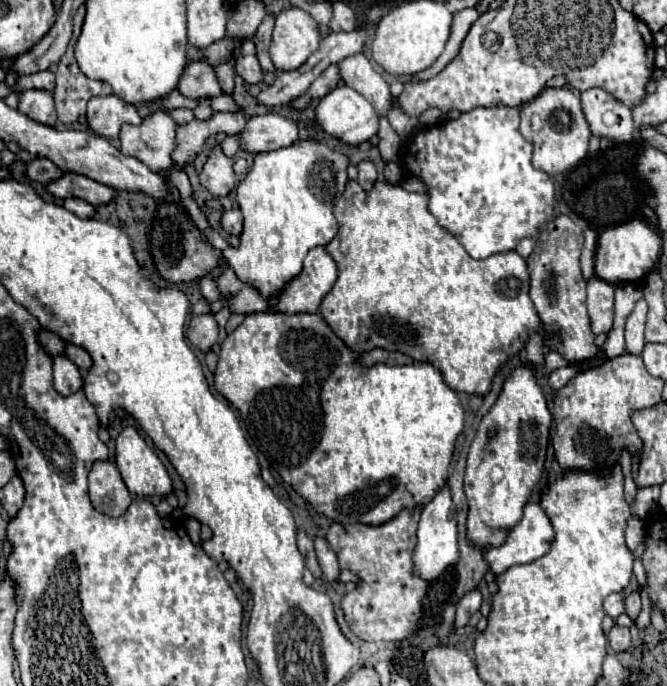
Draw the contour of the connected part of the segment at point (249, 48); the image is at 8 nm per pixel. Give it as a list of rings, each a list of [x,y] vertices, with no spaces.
[[[245,40],[241,46],[241,54],[235,60],[235,70],[245,82],[261,82],[263,80],[263,70],[259,66],[259,60],[255,56],[255,44],[251,40]]]

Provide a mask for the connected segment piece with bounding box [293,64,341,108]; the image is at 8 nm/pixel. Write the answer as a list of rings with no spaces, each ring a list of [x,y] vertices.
[[[331,64],[329,68],[325,68],[315,78],[315,82],[309,86],[309,90],[305,94],[301,94],[297,100],[293,100],[293,108],[305,108],[313,98],[323,98],[333,88],[337,88],[339,82],[341,82],[341,78],[339,78],[339,66],[337,64]]]

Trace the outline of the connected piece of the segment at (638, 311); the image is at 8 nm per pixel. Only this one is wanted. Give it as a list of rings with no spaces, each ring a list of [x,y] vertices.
[[[639,300],[625,324],[625,348],[633,356],[639,356],[645,346],[645,340],[643,340],[645,318],[647,318],[647,302]]]

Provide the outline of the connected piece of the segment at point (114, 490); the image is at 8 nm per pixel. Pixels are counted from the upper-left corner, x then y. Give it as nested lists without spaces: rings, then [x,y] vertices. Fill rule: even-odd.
[[[109,460],[93,464],[89,472],[89,496],[93,506],[107,516],[121,516],[131,504],[131,494],[117,466]]]

